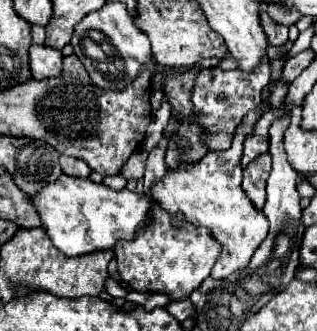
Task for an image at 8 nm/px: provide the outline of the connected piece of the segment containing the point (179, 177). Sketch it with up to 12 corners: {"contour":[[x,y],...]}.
{"contour":[[276,84],[228,150],[166,172],[152,196],[222,242],[216,280],[242,272],[268,234],[240,186],[244,140]]}

